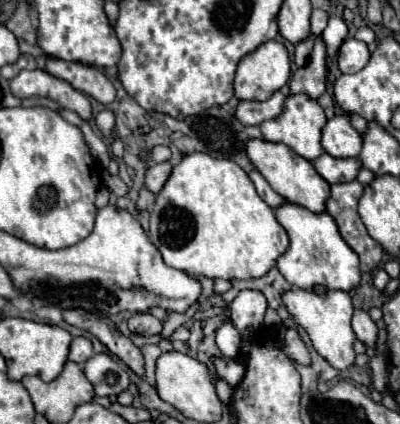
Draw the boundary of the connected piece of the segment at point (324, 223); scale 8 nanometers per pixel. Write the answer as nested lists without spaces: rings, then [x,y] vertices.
[[[285,203],[275,211],[275,217],[285,227],[291,239],[289,249],[277,261],[277,269],[291,287],[305,291],[311,291],[315,285],[335,291],[351,291],[359,287],[359,257],[355,255],[355,251],[351,251],[351,247],[347,247],[347,243],[343,243],[343,237],[339,235],[339,229],[335,227],[335,221],[329,213],[317,215],[301,205]]]

